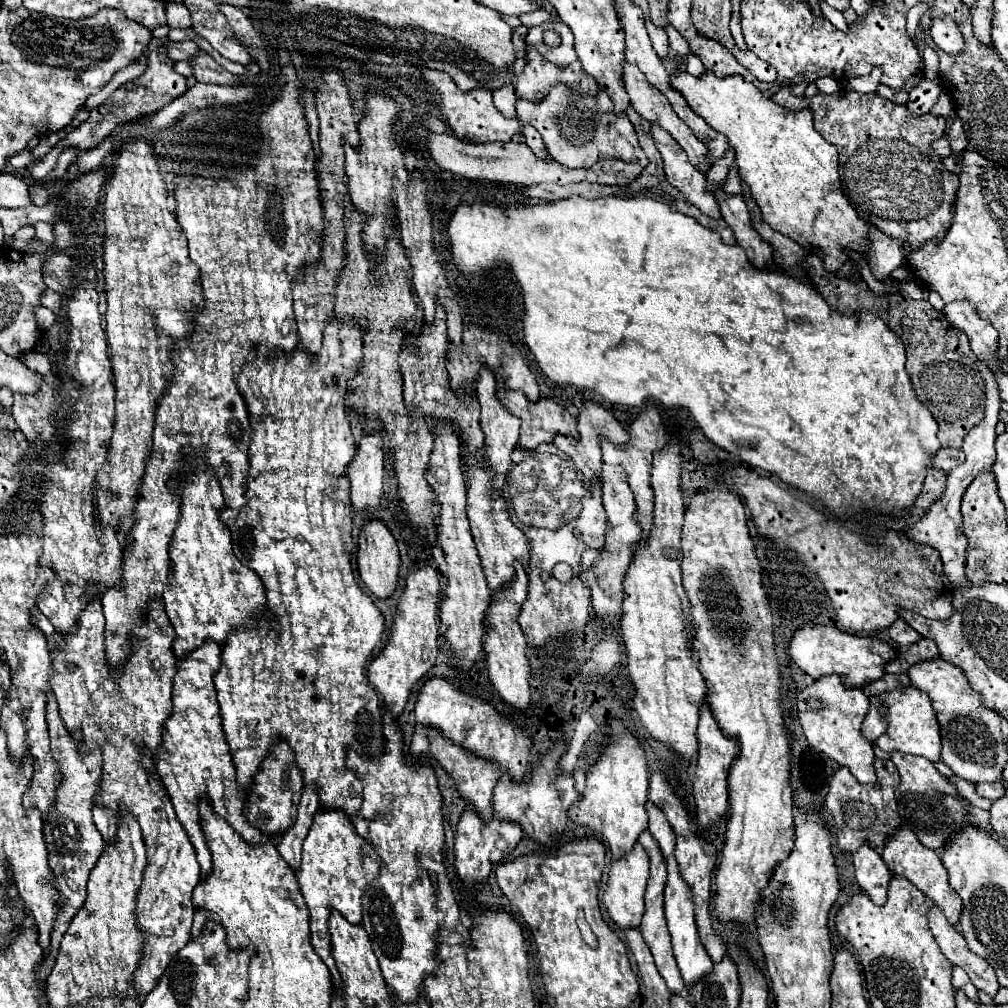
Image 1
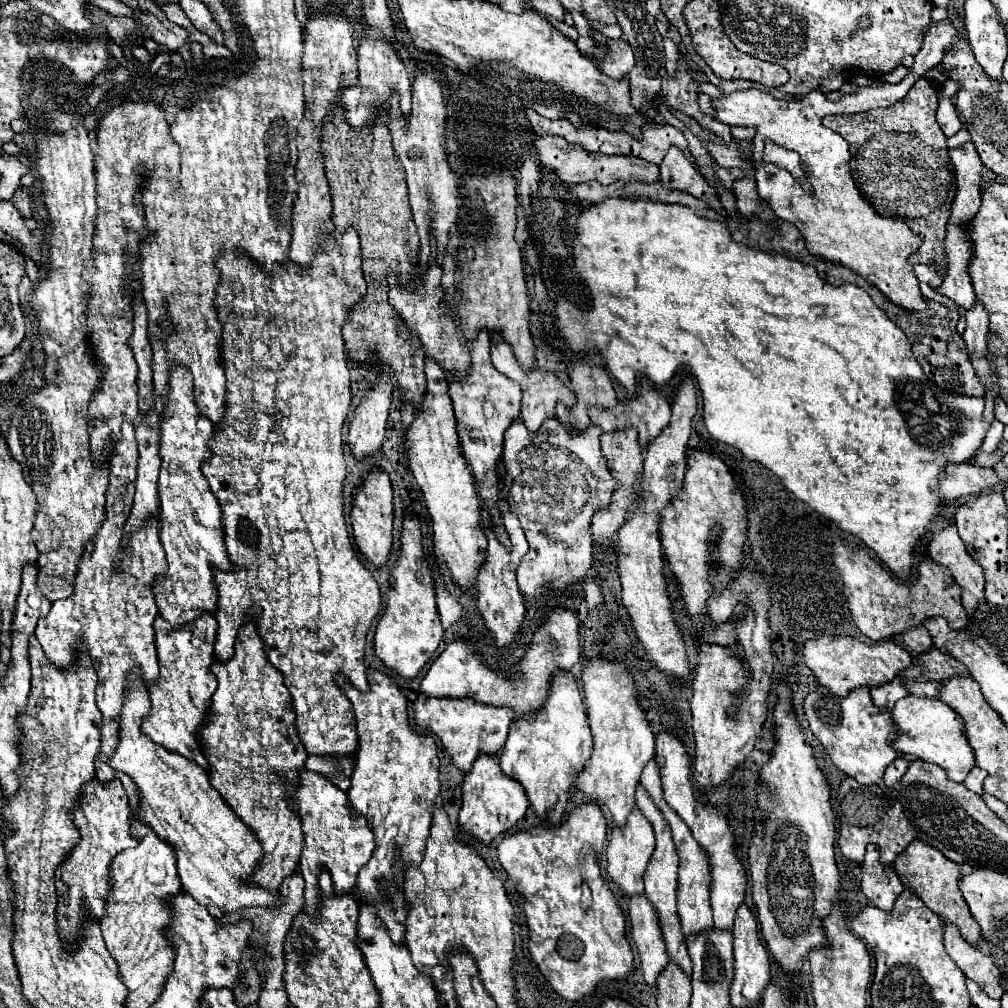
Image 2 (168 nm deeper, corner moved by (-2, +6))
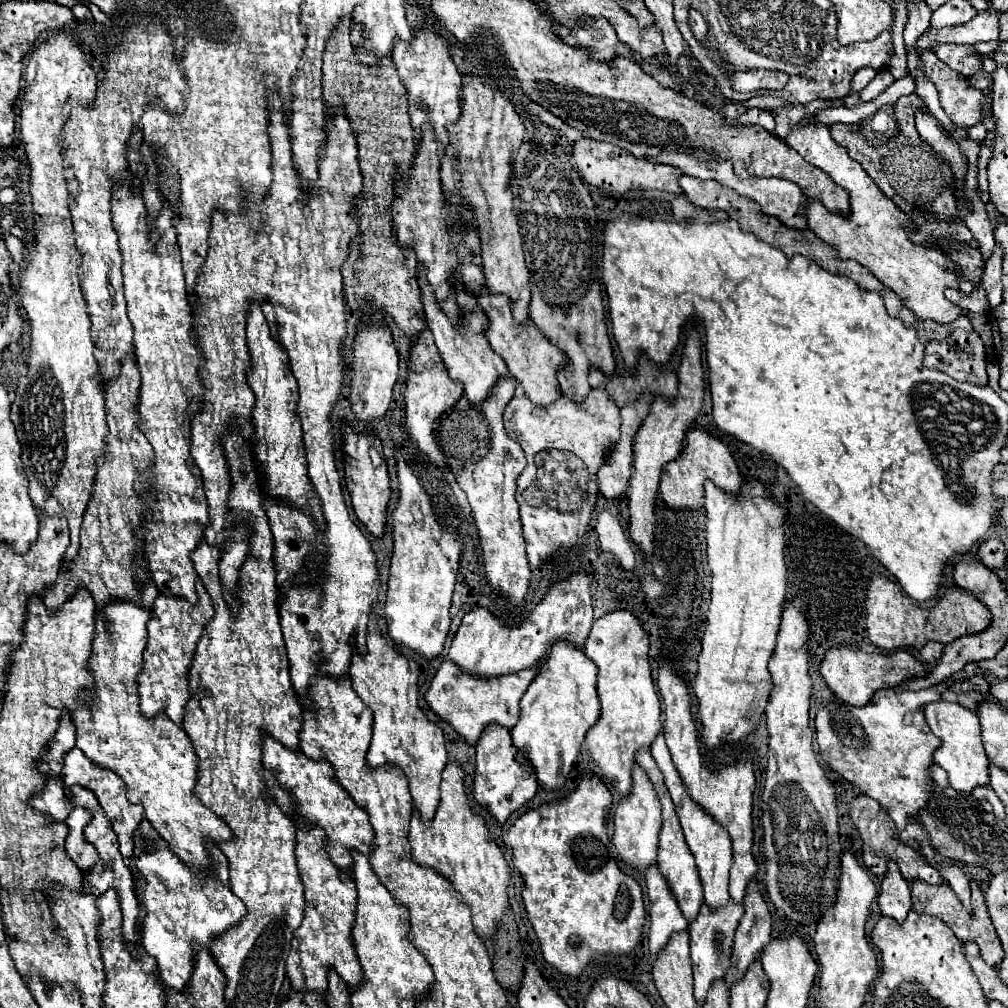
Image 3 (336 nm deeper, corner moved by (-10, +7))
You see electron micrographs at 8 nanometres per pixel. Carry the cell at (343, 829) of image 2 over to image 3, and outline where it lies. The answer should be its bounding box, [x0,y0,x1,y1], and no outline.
[263,736,373,870]

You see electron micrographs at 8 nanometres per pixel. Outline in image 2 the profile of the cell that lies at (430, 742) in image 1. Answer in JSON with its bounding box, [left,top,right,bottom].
[415,695,513,773]

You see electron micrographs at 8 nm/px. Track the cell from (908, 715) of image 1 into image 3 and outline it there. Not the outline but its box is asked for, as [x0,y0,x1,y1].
[925,700,989,794]

